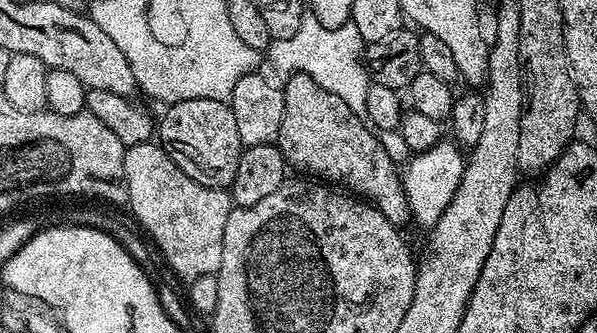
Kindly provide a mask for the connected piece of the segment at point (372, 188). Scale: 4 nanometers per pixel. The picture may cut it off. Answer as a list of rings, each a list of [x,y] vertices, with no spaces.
[[[300,73],[290,74],[284,81],[286,81],[283,83],[285,116],[283,125],[279,129],[276,146],[280,147],[286,164],[290,168],[298,167],[301,170],[298,172],[314,180],[336,185],[372,203],[374,207],[381,210],[383,217],[387,217],[387,221],[391,221],[391,225],[395,225],[398,229],[404,228],[405,219],[407,223],[410,213],[405,190],[401,188],[401,171],[388,146],[382,140],[381,143],[377,140],[378,132],[364,118],[356,116],[345,101],[323,89],[323,86],[317,84],[311,76]]]

